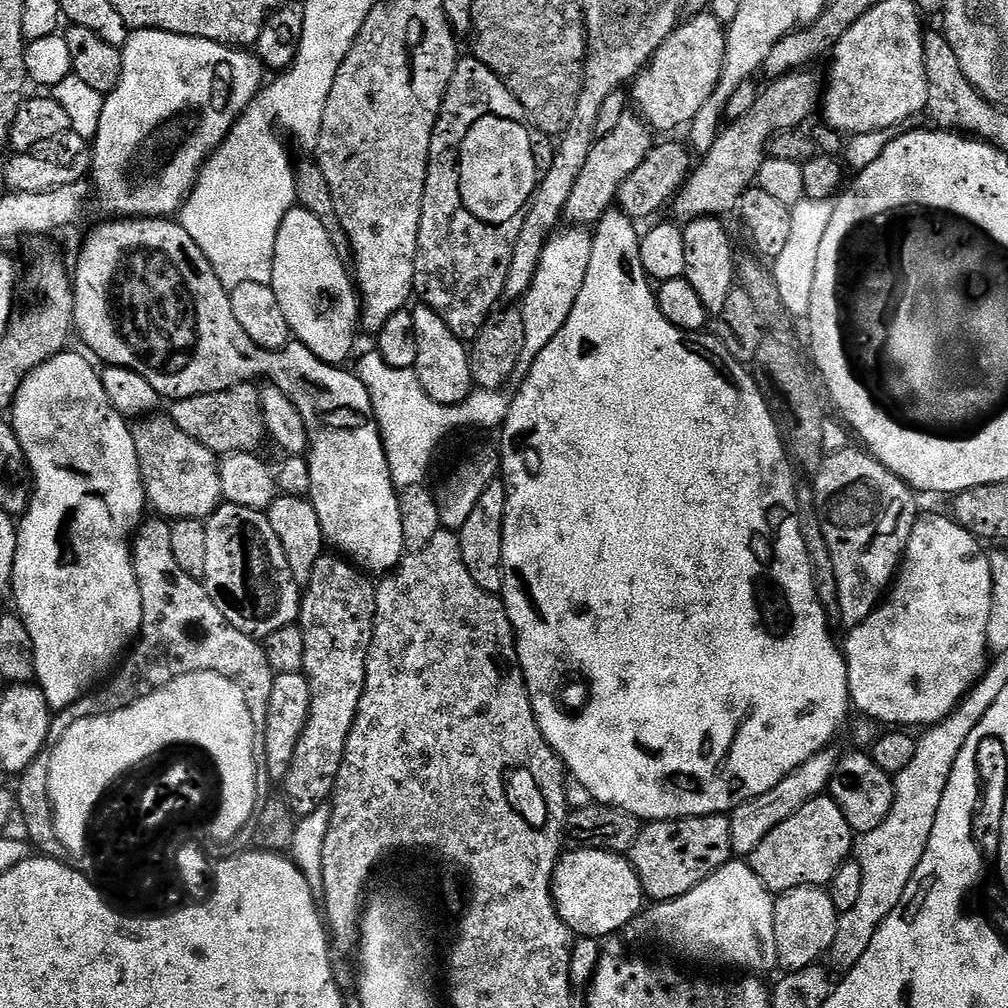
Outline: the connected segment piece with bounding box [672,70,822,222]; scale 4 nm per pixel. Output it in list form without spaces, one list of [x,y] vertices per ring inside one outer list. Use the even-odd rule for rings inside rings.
[[[801,70],[791,72],[785,76],[777,76],[771,81],[772,84],[767,89],[761,91],[758,102],[754,102],[750,114],[742,114],[742,118],[731,121],[721,131],[720,137],[716,139],[714,146],[703,155],[701,162],[691,171],[685,185],[677,193],[672,204],[672,211],[681,219],[679,221],[687,222],[697,220],[703,216],[723,217],[723,212],[728,212],[739,205],[745,192],[757,183],[760,175],[760,167],[766,158],[766,153],[769,151],[769,144],[772,143],[773,137],[779,132],[784,132],[788,129],[799,129],[801,126],[807,125],[813,119],[812,111],[817,111],[818,105],[822,100],[822,76],[812,72],[816,70]]]

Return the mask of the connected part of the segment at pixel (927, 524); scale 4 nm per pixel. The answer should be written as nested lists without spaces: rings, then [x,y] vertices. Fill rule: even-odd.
[[[921,515],[917,519],[894,587],[883,603],[847,633],[848,641],[842,644],[848,667],[848,694],[855,711],[857,708],[872,720],[890,724],[886,726],[931,726],[945,720],[984,675],[984,655],[990,652],[987,626],[992,601],[992,562],[987,555],[968,556],[968,552],[982,548],[981,541],[944,516]]]

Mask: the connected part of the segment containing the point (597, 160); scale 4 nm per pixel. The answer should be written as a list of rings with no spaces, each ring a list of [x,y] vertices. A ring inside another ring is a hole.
[[[625,114],[617,128],[597,139],[590,150],[590,158],[586,158],[582,174],[578,174],[578,182],[574,182],[574,194],[570,194],[570,202],[564,211],[573,225],[595,225],[617,203],[622,182],[626,182],[626,178],[630,178],[630,174],[634,174],[634,170],[638,170],[638,166],[642,166],[644,159],[652,152],[652,136],[653,129],[639,115]]]

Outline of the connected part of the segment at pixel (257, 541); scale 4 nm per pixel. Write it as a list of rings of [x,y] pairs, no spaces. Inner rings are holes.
[[[224,502],[207,517],[206,574],[202,583],[222,618],[247,636],[263,638],[274,634],[274,630],[282,630],[282,626],[299,621],[302,586],[294,578],[290,562],[286,562],[286,550],[282,550],[280,536],[274,534],[274,526],[270,526],[267,515],[259,508]]]

